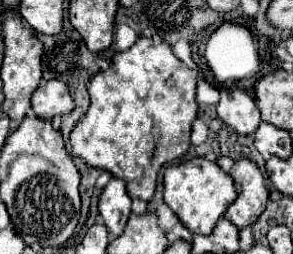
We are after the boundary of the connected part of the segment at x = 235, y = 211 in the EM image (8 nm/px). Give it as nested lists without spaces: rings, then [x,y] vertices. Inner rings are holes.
[[[240,159],[234,163],[230,177],[234,179],[238,199],[228,207],[224,217],[234,223],[238,229],[252,225],[266,207],[268,189],[264,185],[264,177],[254,161]]]

